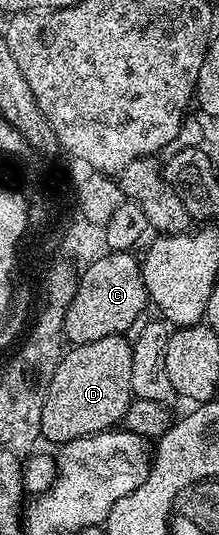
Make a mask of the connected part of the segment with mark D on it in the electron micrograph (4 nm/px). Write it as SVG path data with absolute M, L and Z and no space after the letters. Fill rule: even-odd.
M125 335L100 338L96 342L71 347L52 374L52 386L48 386L48 398L44 398L44 414L40 414L41 439L51 440L54 446L72 442L76 438L94 436L97 432L113 429L117 422L125 421L126 411L132 399L132 350L133 343Z

